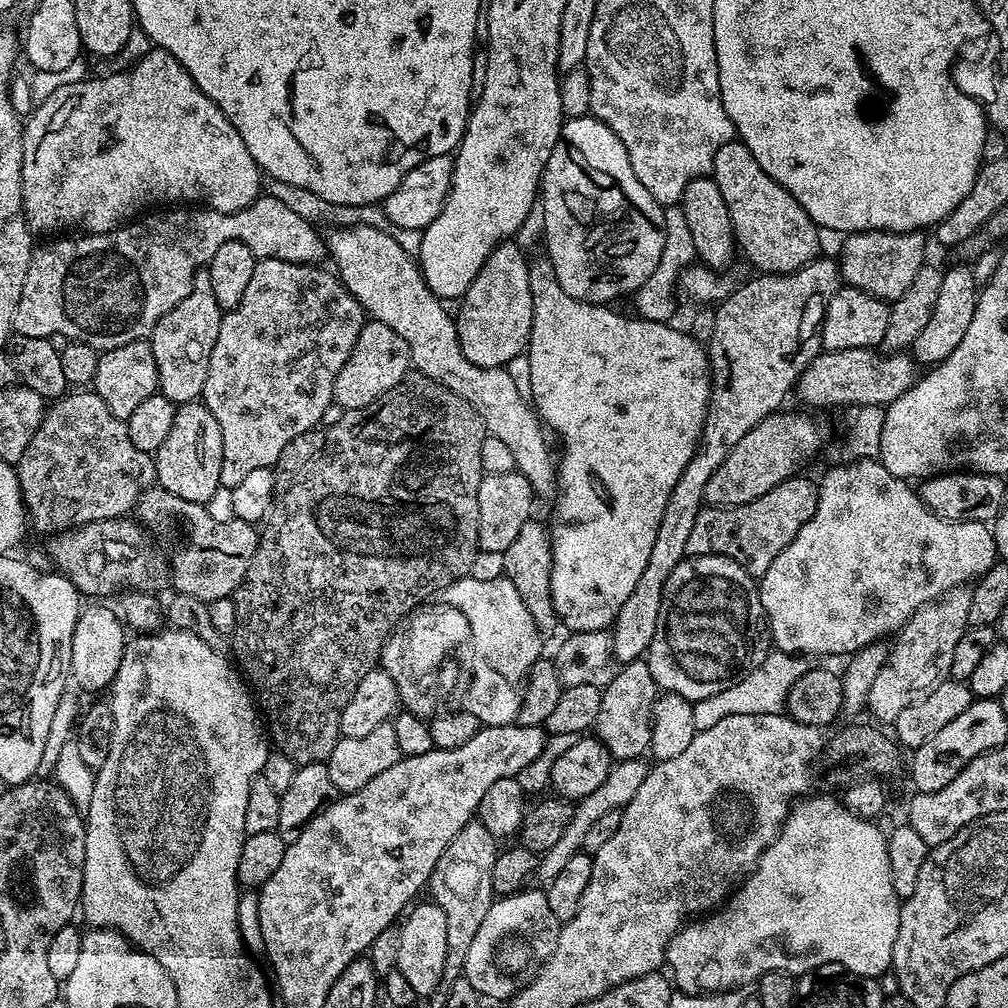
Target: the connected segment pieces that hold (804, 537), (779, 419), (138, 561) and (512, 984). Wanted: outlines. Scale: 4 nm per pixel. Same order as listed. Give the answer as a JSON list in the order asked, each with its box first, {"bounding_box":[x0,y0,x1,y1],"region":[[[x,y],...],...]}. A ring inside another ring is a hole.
[{"bounding_box":[759,459,997,658],"region":[[[849,459],[847,463],[840,464],[837,468],[830,469],[824,477],[819,477],[818,506],[814,510],[810,522],[806,522],[806,526],[802,526],[802,530],[798,530],[794,542],[790,542],[790,546],[786,546],[786,550],[782,550],[782,554],[778,554],[778,558],[774,558],[774,562],[770,562],[770,570],[766,570],[766,574],[759,577],[760,601],[764,607],[764,616],[768,619],[770,640],[779,651],[791,652],[809,658],[844,655],[847,657],[860,648],[866,648],[870,644],[881,641],[884,638],[882,636],[890,635],[889,637],[891,637],[893,634],[899,633],[905,622],[922,605],[940,599],[951,588],[959,588],[969,582],[979,580],[981,576],[986,574],[986,570],[990,570],[992,564],[997,563],[996,537],[993,529],[987,523],[952,522],[938,518],[938,514],[934,514],[921,502],[917,489],[911,488],[913,485],[909,481],[890,474],[890,470],[886,470],[886,466],[880,463],[879,459]]]},{"bounding_box":[704,410,824,508],"region":[[[781,410],[771,416],[762,418],[750,434],[739,440],[738,446],[726,454],[726,462],[714,470],[710,482],[706,482],[704,491],[705,505],[714,508],[742,506],[746,502],[754,502],[754,498],[762,498],[774,486],[795,476],[801,471],[803,464],[808,464],[820,452],[824,444],[824,432],[808,416],[799,416],[796,412]]]},{"bounding_box":[47,518,170,597],"region":[[[132,518],[118,520],[99,520],[84,524],[80,528],[71,528],[65,532],[58,532],[47,537],[48,556],[53,560],[55,571],[65,576],[81,597],[108,596],[111,592],[131,589],[133,592],[159,593],[159,588],[166,584],[170,572],[166,567],[165,557],[158,547],[157,541],[149,536],[145,529]]]},{"bounding_box":[463,890,562,998],"region":[[[521,890],[512,896],[493,899],[486,918],[483,919],[482,926],[478,929],[478,934],[474,935],[474,942],[471,943],[470,951],[467,953],[463,975],[470,982],[470,986],[474,986],[474,990],[480,993],[481,997],[504,996],[503,998],[511,998],[515,996],[521,988],[532,981],[533,973],[550,958],[550,954],[558,942],[558,934],[562,925],[558,918],[554,918],[554,913],[550,910],[547,891],[528,891]]]}]

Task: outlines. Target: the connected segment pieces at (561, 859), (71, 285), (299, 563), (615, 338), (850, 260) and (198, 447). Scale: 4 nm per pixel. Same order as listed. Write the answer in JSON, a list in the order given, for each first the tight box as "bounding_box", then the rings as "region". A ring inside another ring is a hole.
[{"bounding_box":[538,759,650,882],"region":[[[647,759],[639,760],[617,760],[612,765],[610,774],[606,774],[606,782],[602,782],[602,786],[598,786],[598,790],[586,794],[586,798],[575,801],[572,809],[572,817],[570,818],[570,826],[566,826],[566,831],[562,834],[562,838],[552,840],[548,847],[544,849],[538,860],[538,876],[541,881],[547,882],[553,880],[555,876],[566,867],[566,861],[574,858],[574,854],[578,854],[584,847],[584,839],[587,832],[597,818],[603,818],[609,810],[622,810],[630,802],[630,798],[634,798],[634,794],[638,794],[638,790],[642,786],[642,782],[646,782],[646,774],[648,773],[650,764]]]},{"bounding_box":[12,194,326,350],"region":[[[261,194],[256,197],[255,202],[249,208],[243,208],[237,212],[215,212],[214,209],[207,206],[176,206],[173,208],[176,208],[173,212],[164,212],[161,216],[145,215],[140,218],[145,218],[145,220],[137,219],[135,222],[125,223],[119,228],[112,229],[111,232],[80,234],[77,235],[80,236],[77,240],[56,240],[53,244],[42,245],[41,248],[39,245],[30,258],[30,266],[26,270],[26,282],[22,286],[22,294],[18,298],[18,306],[14,310],[14,318],[12,319],[13,333],[18,336],[29,336],[30,338],[47,338],[52,334],[64,334],[69,342],[74,340],[86,342],[90,347],[97,350],[117,348],[126,342],[151,337],[154,326],[162,318],[162,314],[174,310],[174,306],[178,306],[178,302],[182,302],[182,298],[186,298],[186,294],[190,294],[196,273],[211,262],[214,258],[214,253],[218,250],[218,246],[222,246],[222,242],[230,242],[231,240],[242,242],[246,246],[250,246],[250,250],[261,260],[285,260],[295,264],[319,265],[323,261],[320,259],[325,259],[326,256],[326,240],[323,235],[319,236],[316,233],[317,225],[304,216],[297,214],[295,208],[292,207],[287,199],[279,200],[276,196]]]},{"bounding_box":[230,371,486,766],"region":[[[413,371],[402,382],[398,382],[398,386],[386,390],[386,394],[370,402],[370,406],[344,410],[339,414],[341,416],[326,428],[324,451],[320,453],[319,460],[311,465],[307,475],[297,480],[273,503],[263,525],[264,532],[262,528],[259,533],[254,558],[246,570],[243,582],[234,593],[238,622],[230,640],[230,648],[233,653],[236,651],[235,663],[246,677],[262,709],[263,719],[270,729],[271,743],[279,751],[285,752],[297,766],[328,761],[330,750],[334,750],[341,737],[340,723],[346,702],[350,702],[354,690],[358,690],[358,681],[366,678],[366,674],[377,667],[380,651],[392,637],[397,624],[409,612],[415,612],[454,582],[465,579],[470,566],[474,566],[476,553],[480,551],[478,486],[486,475],[482,466],[482,442],[486,433],[482,418],[474,406],[470,406],[470,402],[458,398],[454,390],[446,390],[446,386],[434,382],[434,378],[426,378],[421,372]]]},{"bounding_box":[526,262,712,633],"region":[[[547,262],[529,263],[528,273],[530,274],[530,294],[532,295],[532,336],[528,339],[526,353],[530,360],[530,393],[531,403],[534,405],[535,411],[539,418],[549,429],[553,428],[558,435],[564,436],[564,457],[558,460],[558,488],[559,495],[555,497],[556,504],[556,525],[551,525],[550,535],[552,537],[552,573],[550,574],[550,590],[554,598],[554,610],[558,614],[561,625],[567,629],[569,633],[574,632],[603,632],[611,629],[616,623],[616,615],[618,610],[622,610],[622,606],[626,603],[626,598],[630,598],[630,594],[634,594],[634,586],[638,586],[638,578],[642,578],[642,570],[646,570],[646,561],[650,559],[650,550],[654,550],[654,538],[658,534],[658,526],[662,522],[662,518],[666,514],[666,502],[670,498],[670,490],[674,490],[678,478],[682,478],[682,470],[686,470],[686,466],[690,462],[690,458],[694,458],[696,448],[700,445],[700,435],[702,434],[702,426],[704,419],[708,413],[708,399],[712,393],[712,367],[708,365],[708,353],[705,345],[690,336],[687,331],[679,332],[676,328],[671,328],[671,323],[660,323],[658,321],[648,321],[637,318],[635,315],[623,316],[620,312],[615,312],[615,307],[605,306],[603,304],[588,304],[585,300],[575,300],[570,294],[566,294],[566,290],[560,288],[560,283],[554,279],[552,274],[552,265]]]},{"bounding_box":[838,231,926,302],"region":[[[923,231],[918,232],[853,232],[843,237],[844,245],[838,255],[838,267],[843,283],[849,288],[860,288],[866,294],[877,296],[880,300],[891,302],[906,294],[910,282],[914,282],[914,274],[926,262],[924,256]]]},{"bounding_box":[154,402,222,505],"region":[[[202,402],[181,404],[174,414],[174,426],[170,426],[170,434],[166,434],[166,442],[154,453],[156,461],[156,484],[170,490],[170,494],[178,494],[178,498],[186,498],[186,502],[205,505],[220,487],[220,471],[222,470],[222,430],[218,430],[218,422],[214,414]]]}]

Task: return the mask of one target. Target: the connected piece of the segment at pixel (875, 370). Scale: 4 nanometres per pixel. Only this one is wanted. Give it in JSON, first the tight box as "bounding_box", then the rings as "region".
{"bounding_box":[794,348,918,408],"region":[[[855,348],[854,350],[842,350],[841,352],[830,352],[827,350],[822,350],[816,355],[815,358],[808,364],[805,368],[804,373],[800,375],[799,380],[796,381],[794,385],[795,395],[800,395],[800,400],[804,404],[809,404],[812,408],[832,408],[835,404],[852,404],[851,406],[859,406],[862,404],[879,404],[881,406],[887,406],[893,404],[893,402],[900,397],[902,394],[906,394],[906,390],[910,390],[913,384],[916,383],[918,379],[918,364],[911,355],[905,354],[904,352],[890,352],[885,354],[883,351],[876,350],[873,351],[871,348]]]}

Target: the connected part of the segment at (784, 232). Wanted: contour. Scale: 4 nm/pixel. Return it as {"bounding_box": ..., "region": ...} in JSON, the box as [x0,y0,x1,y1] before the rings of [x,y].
{"bounding_box":[710,138,821,274],"region":[[[733,138],[714,154],[710,175],[722,194],[722,202],[726,202],[739,251],[744,251],[745,258],[756,270],[764,274],[796,272],[821,255],[821,229],[816,227],[810,214],[802,210],[800,203],[758,166],[754,154],[750,154],[739,139]]]}

